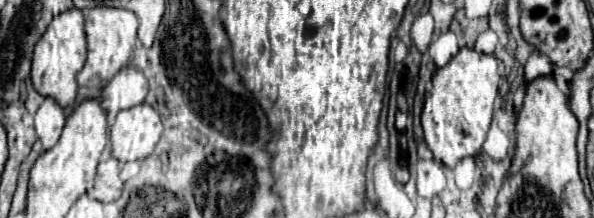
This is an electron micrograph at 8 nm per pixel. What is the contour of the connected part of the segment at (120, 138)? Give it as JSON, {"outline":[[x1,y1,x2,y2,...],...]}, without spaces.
{"outline":[[146,103,120,111,110,131,112,157,120,163,146,159,162,135,160,115]]}

